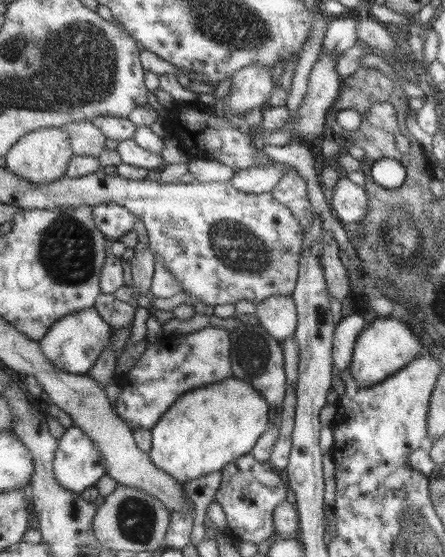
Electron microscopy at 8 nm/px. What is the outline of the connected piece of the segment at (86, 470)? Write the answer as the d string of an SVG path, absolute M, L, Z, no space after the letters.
M74 424L58 440L53 469L56 480L75 493L94 487L107 474L104 455L86 432Z

